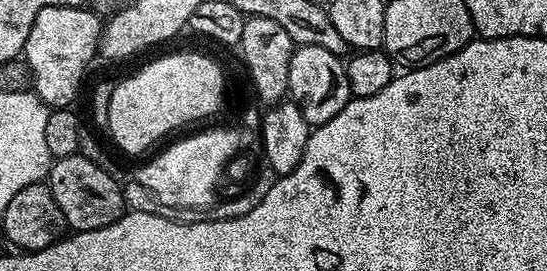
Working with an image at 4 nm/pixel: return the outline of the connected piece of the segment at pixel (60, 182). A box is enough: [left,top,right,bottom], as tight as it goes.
[49,154,125,232]

